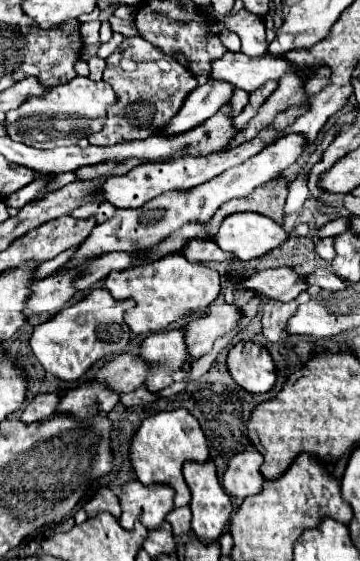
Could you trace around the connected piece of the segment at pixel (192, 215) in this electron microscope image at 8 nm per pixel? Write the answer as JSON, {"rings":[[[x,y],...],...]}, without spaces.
{"rings":[[[286,135],[286,137],[278,139],[274,145],[260,151],[260,155],[254,155],[246,163],[240,163],[240,165],[224,171],[224,175],[218,175],[216,179],[212,179],[208,183],[202,183],[200,187],[194,187],[188,193],[168,191],[168,193],[162,193],[156,199],[148,201],[140,209],[118,209],[114,213],[114,217],[110,217],[106,223],[100,223],[100,225],[96,225],[92,229],[92,233],[86,237],[86,241],[78,247],[78,251],[62,267],[66,267],[66,269],[80,267],[84,261],[94,259],[96,255],[100,257],[100,255],[112,253],[112,251],[128,251],[130,253],[130,251],[136,251],[136,249],[146,249],[146,247],[152,247],[152,245],[160,243],[164,237],[168,237],[172,231],[180,229],[188,221],[204,223],[208,217],[214,215],[214,211],[222,203],[226,203],[226,201],[230,201],[234,197],[248,195],[258,185],[262,185],[262,183],[274,179],[276,175],[280,175],[286,167],[296,163],[296,159],[304,153],[304,149],[306,149],[306,143],[304,143],[302,135]]]}

